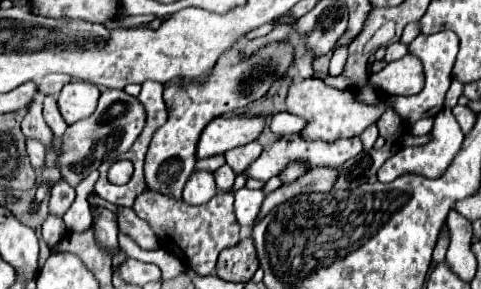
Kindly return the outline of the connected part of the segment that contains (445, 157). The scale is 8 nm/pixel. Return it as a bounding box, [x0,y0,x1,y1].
[377,108,463,182]

